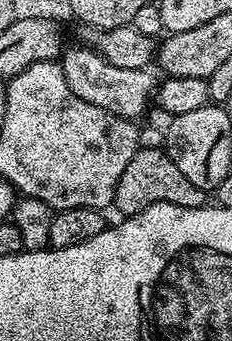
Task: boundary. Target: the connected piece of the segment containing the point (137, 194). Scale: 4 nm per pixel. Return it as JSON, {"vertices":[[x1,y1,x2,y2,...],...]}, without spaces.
{"vertices":[[139,147,133,158,129,158,129,166,125,166,121,182,117,182,113,208,114,211,120,212,118,214,120,217,126,218,133,214,141,214,141,210,154,204,201,208,208,200,208,193,202,188,193,186,193,182,189,182,189,178,185,178,185,174,181,174,181,170,173,166,173,158,169,158,163,148]]}

